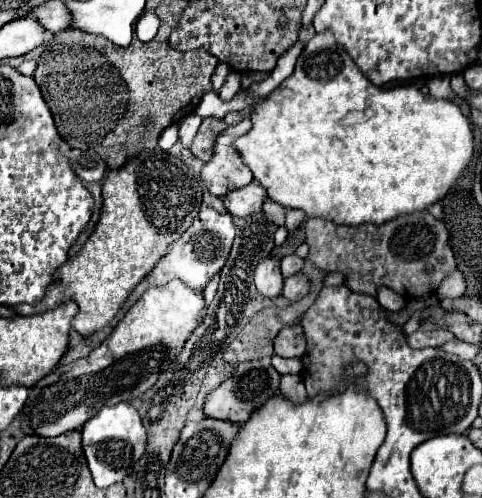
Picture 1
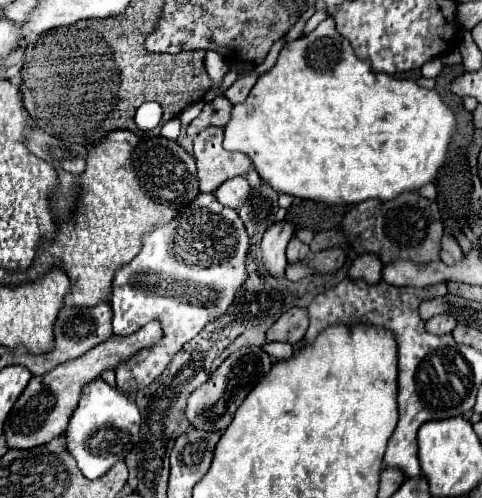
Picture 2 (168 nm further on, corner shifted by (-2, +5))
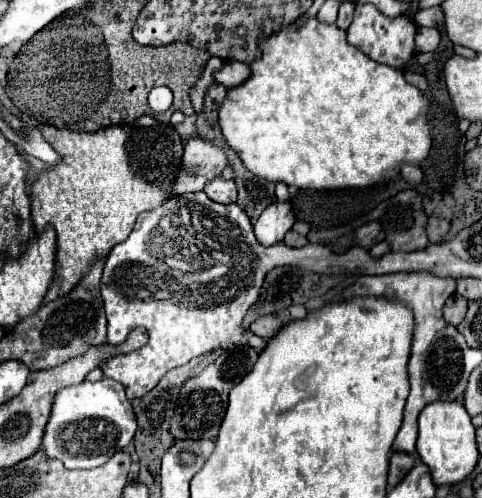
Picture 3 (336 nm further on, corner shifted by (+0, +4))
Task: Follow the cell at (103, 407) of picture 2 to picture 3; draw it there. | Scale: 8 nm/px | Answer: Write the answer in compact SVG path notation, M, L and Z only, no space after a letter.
M100 379L94 383L82 381L78 385L64 387L54 395L52 411L44 427L42 451L48 459L60 459L68 469L94 469L106 463L106 459L110 459L110 455L114 455L116 451L122 451L132 441L134 433L136 433L136 419L122 385L112 379Z

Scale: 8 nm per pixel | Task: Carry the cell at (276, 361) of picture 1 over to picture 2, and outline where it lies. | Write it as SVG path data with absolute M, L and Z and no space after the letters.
M278 342L278 344L266 344L264 350L266 350L274 360L286 360L288 356L294 354L294 348L292 348L292 346L280 344L280 342Z

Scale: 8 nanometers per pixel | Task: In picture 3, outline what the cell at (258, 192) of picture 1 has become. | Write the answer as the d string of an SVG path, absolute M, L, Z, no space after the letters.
M216 177L210 183L206 183L204 193L216 203L234 203L236 201L236 183Z

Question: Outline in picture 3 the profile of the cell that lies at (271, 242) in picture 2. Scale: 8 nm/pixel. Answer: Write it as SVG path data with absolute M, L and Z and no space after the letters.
M274 201L262 211L258 221L254 223L256 239L262 245L274 245L284 239L284 235L292 229L294 221L296 217L292 213L290 201Z

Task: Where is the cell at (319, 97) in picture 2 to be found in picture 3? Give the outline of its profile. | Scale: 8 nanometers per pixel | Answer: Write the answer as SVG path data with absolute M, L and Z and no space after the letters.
M310 17L300 27L296 23L290 23L282 27L278 33L266 37L260 43L262 57L254 59L250 63L250 77L238 85L232 87L226 95L226 99L220 105L220 129L226 139L226 143L236 151L236 155L242 159L244 167L252 171L258 177L270 179L270 181L284 181L286 185L296 185L300 189L346 189L346 187L368 187L374 183L380 183L384 179L390 179L396 175L400 163L422 163L426 159L426 153L430 151L430 127L428 127L428 99L410 83L406 83L400 69L394 69L390 65L374 63L370 57L362 55L356 47L352 47L346 41L346 31L340 31L334 23L322 23L316 17Z

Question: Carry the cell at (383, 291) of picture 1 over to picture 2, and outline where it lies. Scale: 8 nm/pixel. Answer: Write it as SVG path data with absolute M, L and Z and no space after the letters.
M366 254L366 256L358 256L354 260L354 264L350 266L348 270L348 278L356 280L356 278L362 278L366 280L368 284L378 284L382 280L382 264L376 256L372 254Z

